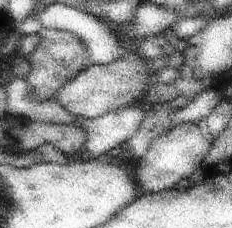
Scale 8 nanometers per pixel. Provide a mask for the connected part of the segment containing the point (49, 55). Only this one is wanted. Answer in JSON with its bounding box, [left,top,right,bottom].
[25,29,93,103]

